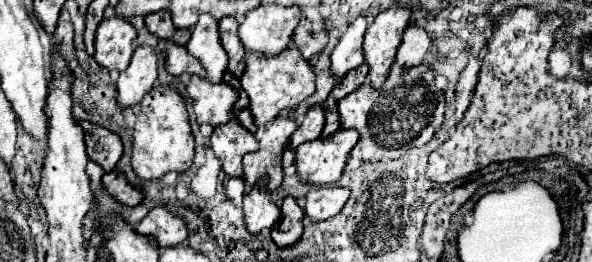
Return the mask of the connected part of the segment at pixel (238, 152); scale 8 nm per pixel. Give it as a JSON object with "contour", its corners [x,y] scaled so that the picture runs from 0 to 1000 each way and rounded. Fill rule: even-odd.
{"contour":[[[389,454],[375,485],[361,485],[355,523],[355,569],[375,615],[375,645],[389,676],[409,676],[409,599],[436,569],[436,546],[422,500],[416,500],[402,454]]]}

